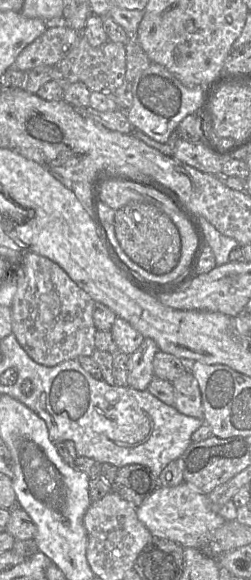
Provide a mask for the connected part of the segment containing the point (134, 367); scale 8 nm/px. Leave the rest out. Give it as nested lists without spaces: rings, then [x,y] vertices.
[[[144,338],[138,349],[130,355],[128,386],[146,391],[154,377],[153,360],[159,351],[157,343],[151,338]]]

